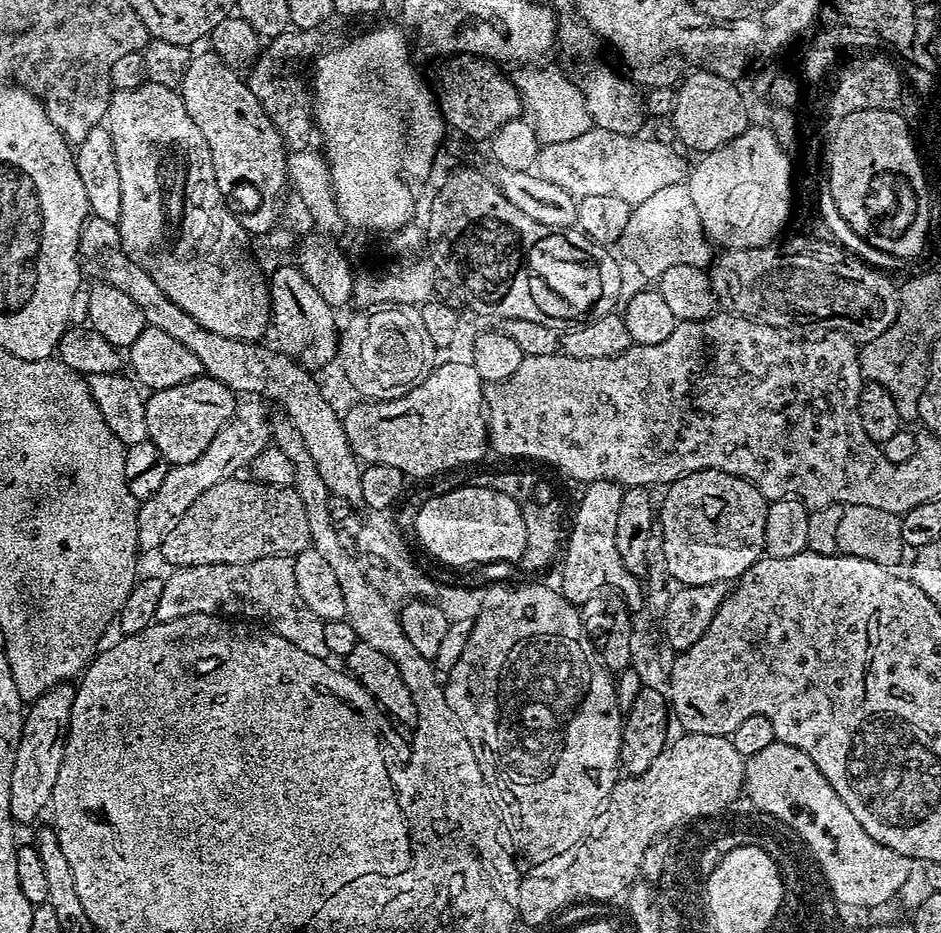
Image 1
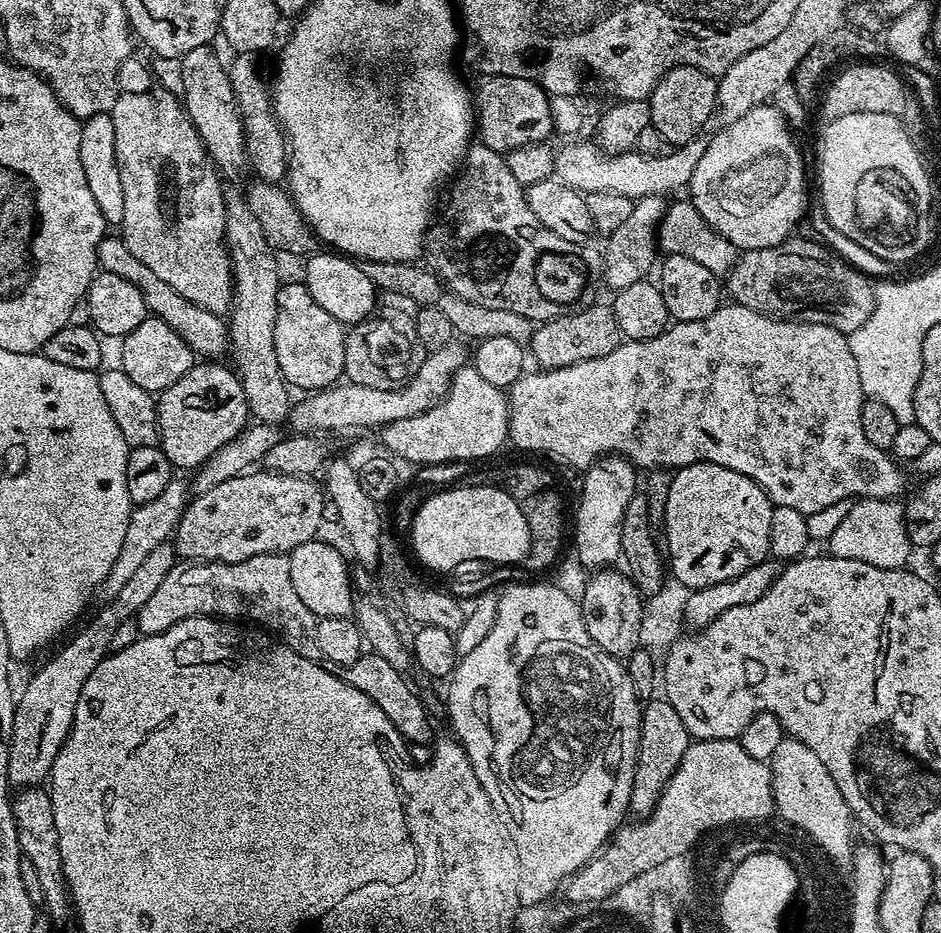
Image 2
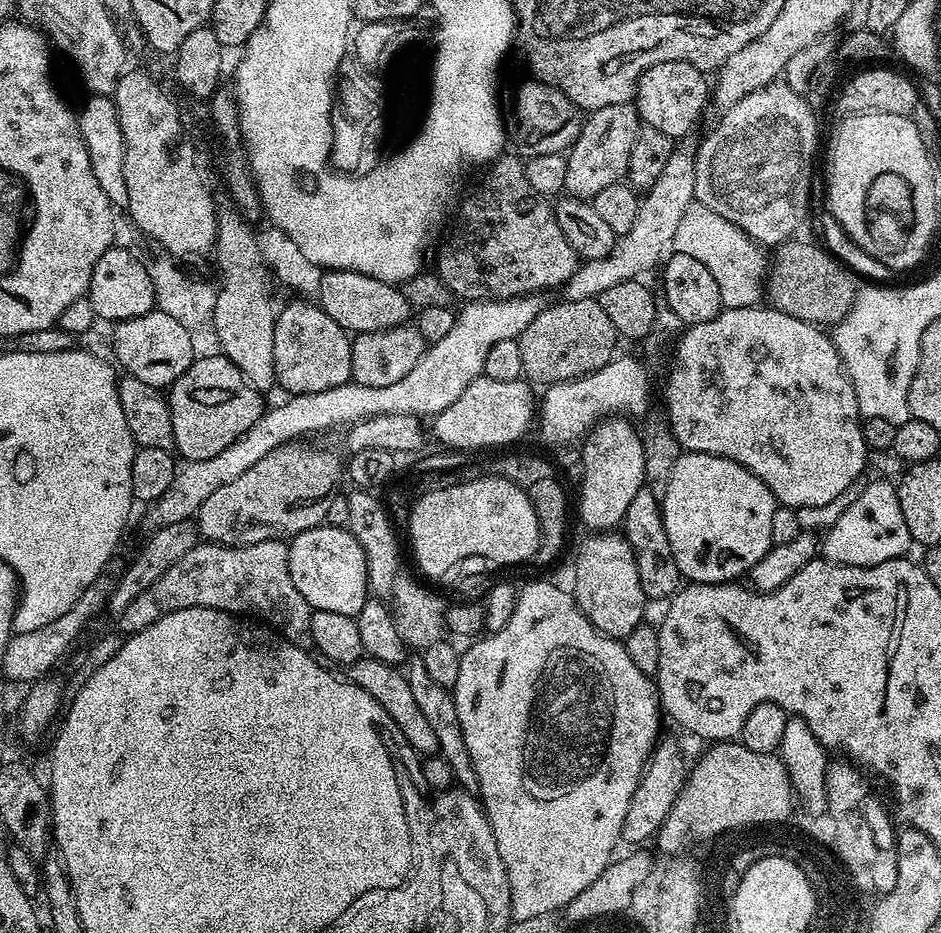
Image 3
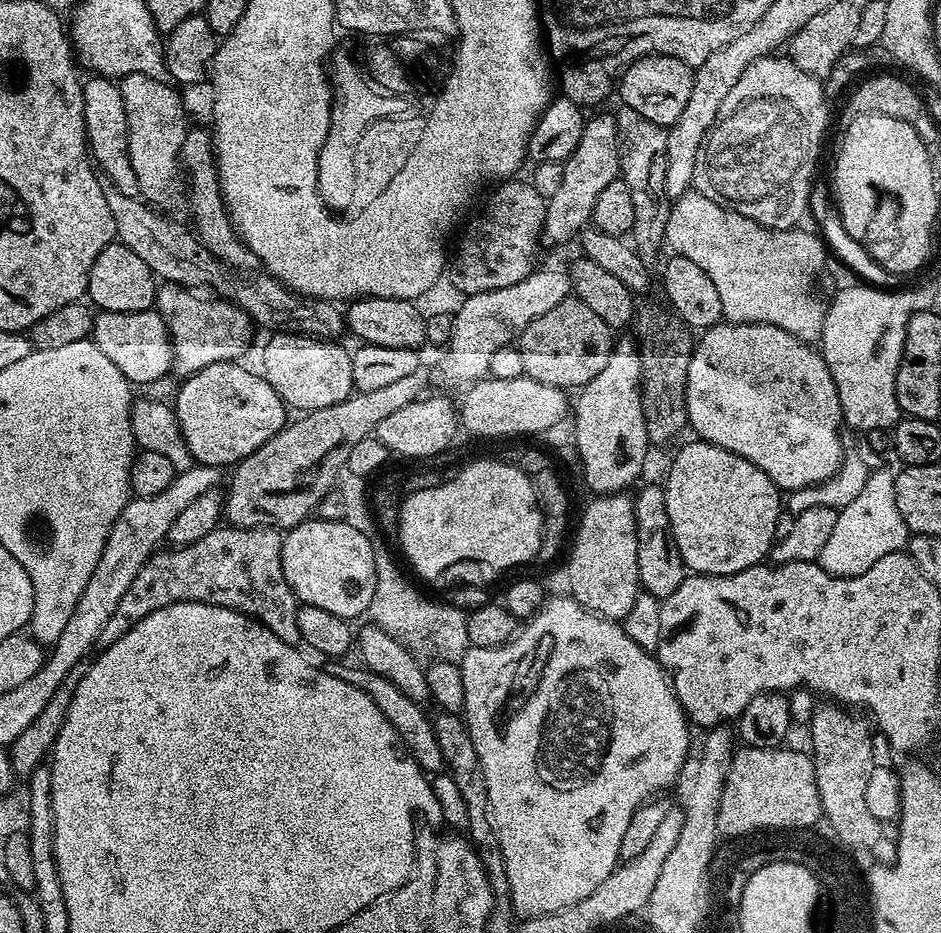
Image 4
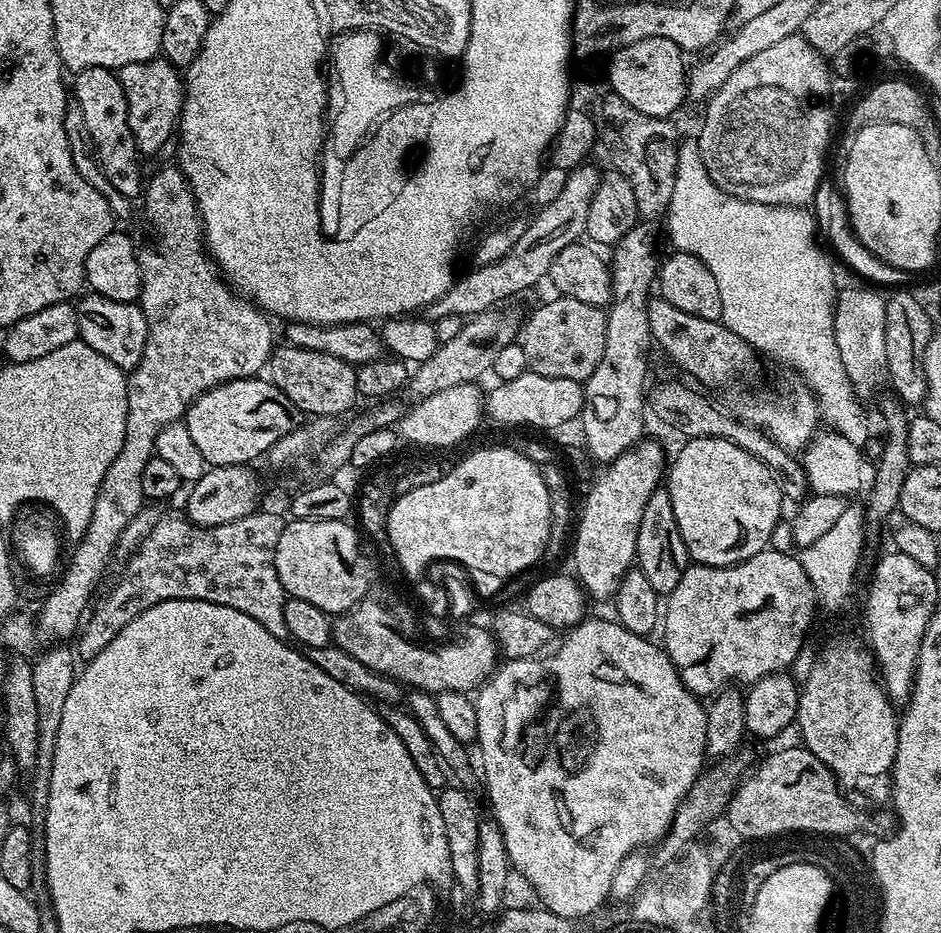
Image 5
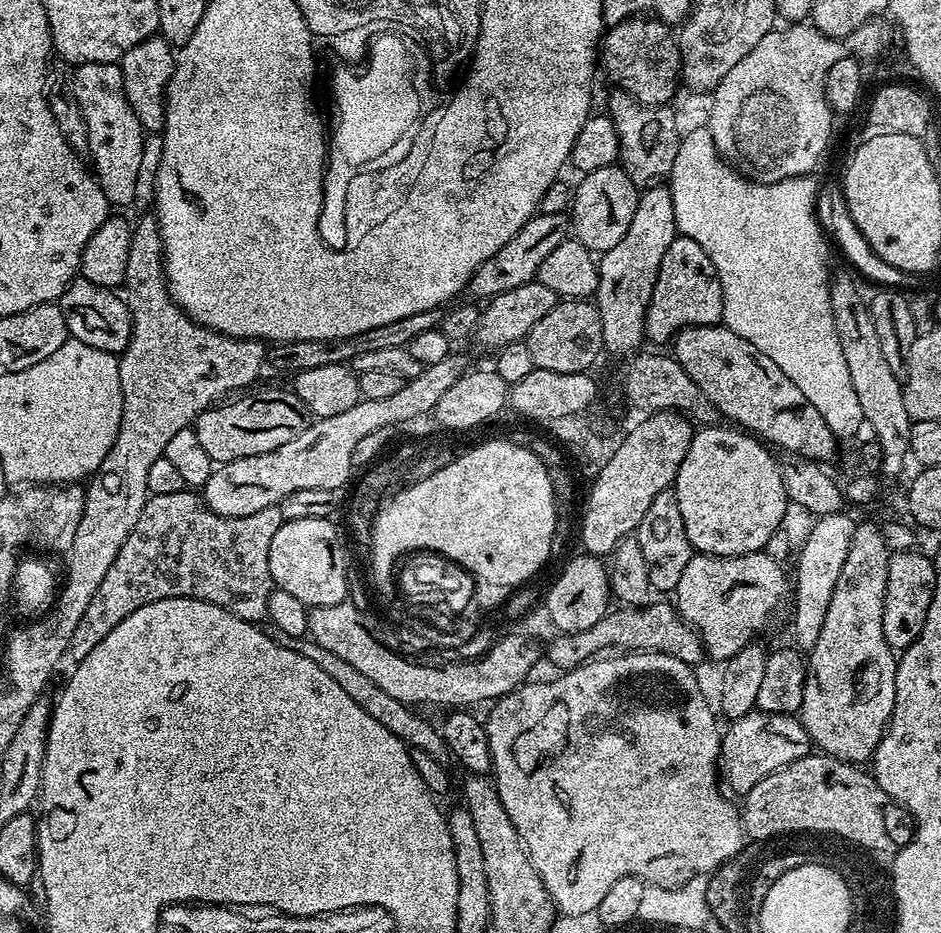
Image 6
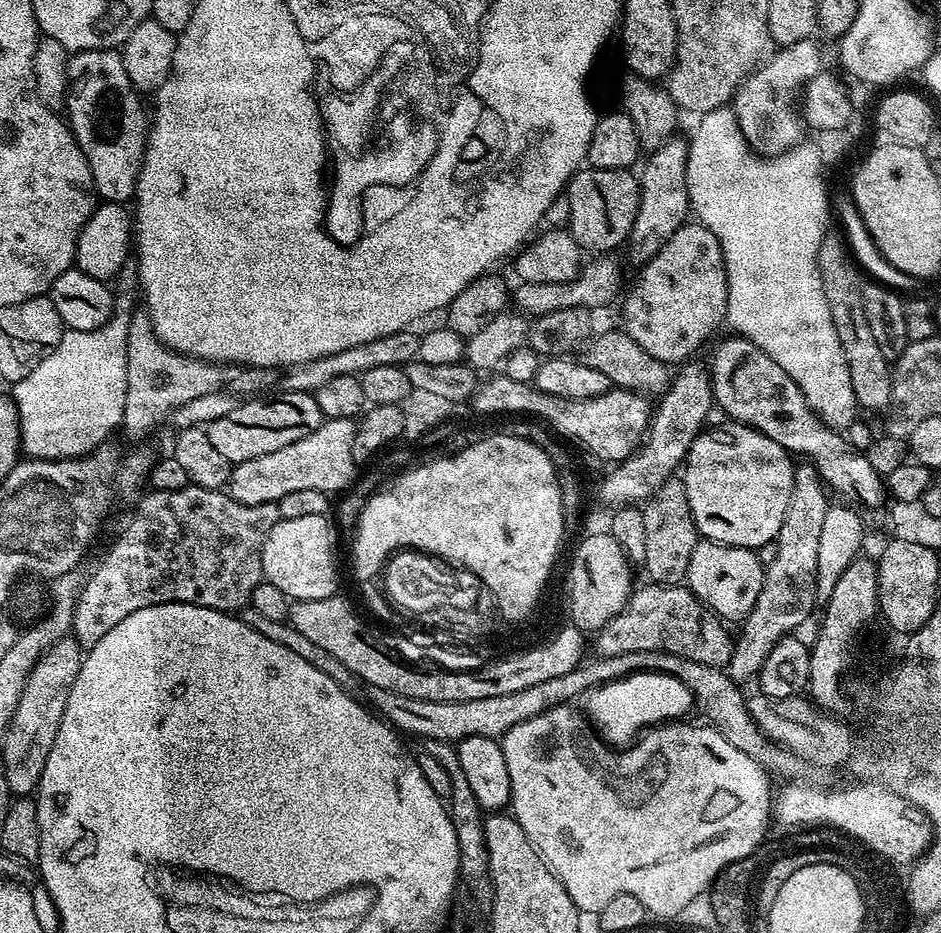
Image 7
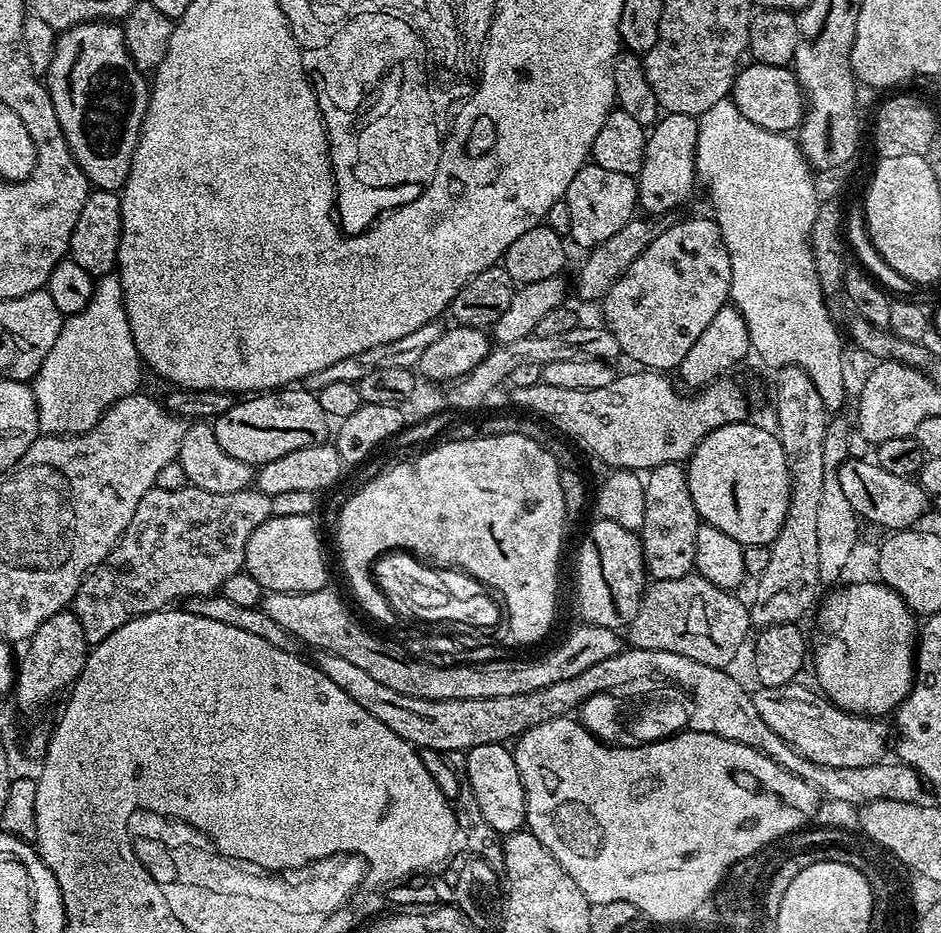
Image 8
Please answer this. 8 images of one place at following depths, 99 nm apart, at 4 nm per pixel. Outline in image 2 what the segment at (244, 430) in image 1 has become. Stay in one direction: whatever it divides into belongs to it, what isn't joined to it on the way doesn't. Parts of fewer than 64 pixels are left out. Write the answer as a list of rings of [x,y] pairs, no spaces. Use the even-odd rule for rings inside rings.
[[[174,478],[166,486],[166,490],[162,490],[162,494],[158,494],[158,498],[133,507],[130,514],[130,526],[126,526],[126,538],[122,541],[122,550],[118,550],[118,558],[114,562],[114,566],[110,566],[110,574],[100,583],[98,596],[101,596],[101,601],[112,600],[114,594],[118,594],[118,590],[122,590],[123,584],[136,573],[139,564],[157,546],[169,543],[170,537],[175,533],[180,521],[180,515],[188,507],[189,499],[189,485],[183,484],[180,478]]]

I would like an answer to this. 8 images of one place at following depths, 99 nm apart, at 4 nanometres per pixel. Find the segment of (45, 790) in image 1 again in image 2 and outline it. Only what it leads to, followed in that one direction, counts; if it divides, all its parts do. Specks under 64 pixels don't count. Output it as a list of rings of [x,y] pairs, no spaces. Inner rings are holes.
[[[171,543],[157,546],[139,564],[136,573],[123,584],[122,590],[118,590],[118,594],[114,594],[114,598],[103,605],[104,609],[85,628],[77,627],[67,637],[68,644],[62,645],[29,678],[28,685],[21,692],[19,689],[8,743],[8,782],[13,789],[34,788],[43,785],[51,777],[54,758],[58,758],[58,750],[72,729],[82,686],[86,686],[86,678],[90,678],[104,657],[109,655],[108,647],[114,630],[122,622],[133,619],[138,610],[146,606],[147,600],[155,594],[158,585],[177,563],[176,549]]]

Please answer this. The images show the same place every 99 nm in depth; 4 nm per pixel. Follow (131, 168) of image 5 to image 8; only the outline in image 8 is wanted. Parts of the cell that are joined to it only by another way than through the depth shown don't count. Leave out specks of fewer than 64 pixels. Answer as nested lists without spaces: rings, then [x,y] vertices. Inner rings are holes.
[[[104,18],[89,20],[61,31],[56,38],[54,58],[46,73],[46,87],[58,114],[58,126],[66,134],[66,142],[82,170],[88,175],[89,185],[107,192],[123,189],[134,150],[148,109],[149,81],[137,68],[124,41],[124,29],[119,23]]]

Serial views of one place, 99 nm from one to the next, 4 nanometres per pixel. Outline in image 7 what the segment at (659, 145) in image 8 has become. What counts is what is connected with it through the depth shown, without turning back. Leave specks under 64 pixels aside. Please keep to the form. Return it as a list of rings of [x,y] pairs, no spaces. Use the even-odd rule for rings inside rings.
[[[673,138],[662,142],[662,146],[651,149],[643,161],[644,173],[639,173],[640,205],[634,226],[626,241],[628,256],[636,266],[647,264],[648,260],[662,250],[665,242],[672,237],[690,216],[688,203],[688,183],[686,166],[688,165],[688,140]]]

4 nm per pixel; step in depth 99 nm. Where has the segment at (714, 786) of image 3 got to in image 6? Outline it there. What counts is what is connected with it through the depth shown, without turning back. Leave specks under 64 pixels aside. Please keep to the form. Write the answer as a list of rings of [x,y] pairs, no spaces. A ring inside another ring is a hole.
[[[809,754],[790,762],[774,774],[762,778],[742,800],[742,819],[744,831],[756,832],[756,836],[769,836],[771,832],[780,832],[780,828],[803,828],[806,833],[828,832],[841,838],[861,840],[863,844],[879,844],[886,848],[890,839],[886,810],[882,806],[883,790],[878,786],[875,776],[863,767],[836,760],[833,756]]]

